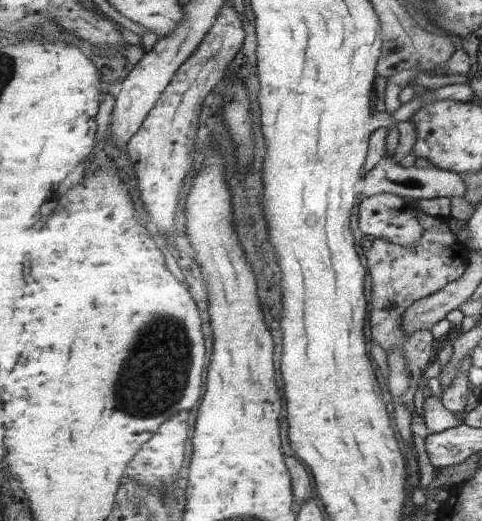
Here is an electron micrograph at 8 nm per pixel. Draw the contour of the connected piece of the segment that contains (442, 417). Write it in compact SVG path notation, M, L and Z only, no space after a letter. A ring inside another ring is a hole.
M430 391L429 396L422 402L423 422L427 430L441 432L463 423L463 413L453 413L444 404L443 399Z

